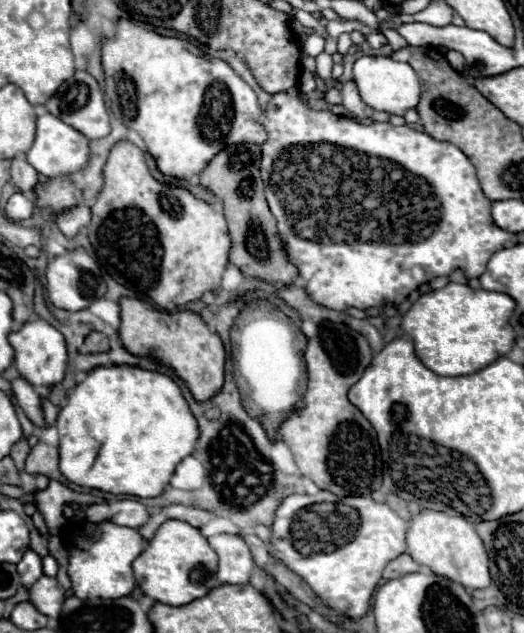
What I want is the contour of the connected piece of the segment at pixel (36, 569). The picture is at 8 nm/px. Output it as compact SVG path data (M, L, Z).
M26 550L22 560L16 564L16 568L20 574L20 582L26 588L30 588L42 576L42 560L34 550Z

